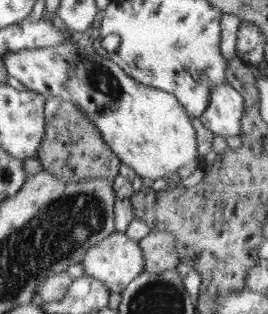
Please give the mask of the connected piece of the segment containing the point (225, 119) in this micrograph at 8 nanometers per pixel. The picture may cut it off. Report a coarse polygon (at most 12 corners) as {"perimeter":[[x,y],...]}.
{"perimeter":[[225,82],[199,119],[214,135],[242,133],[244,98]]}

